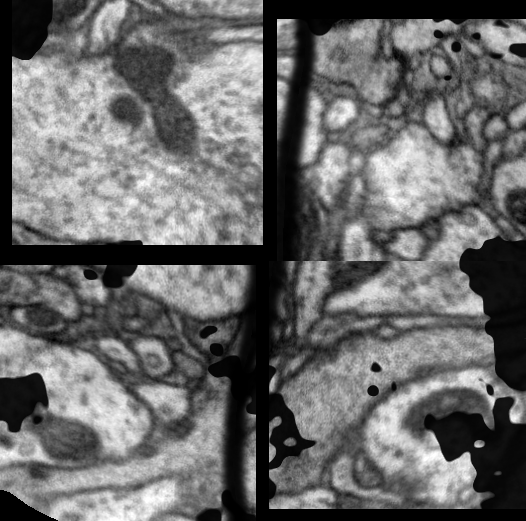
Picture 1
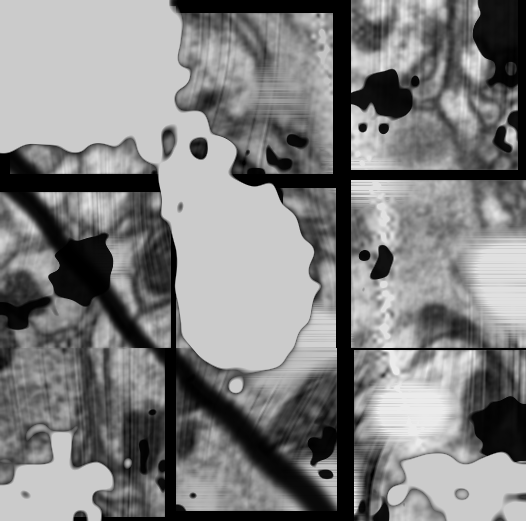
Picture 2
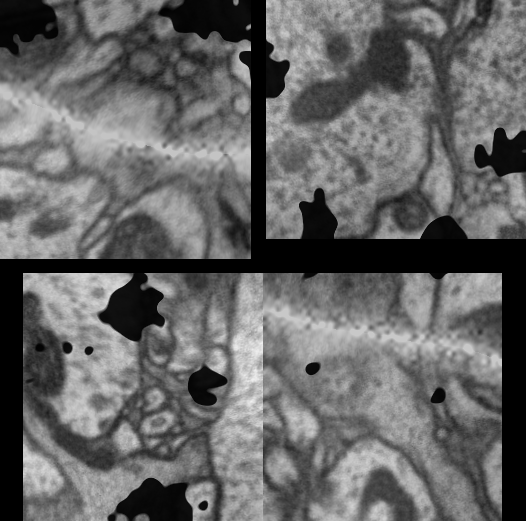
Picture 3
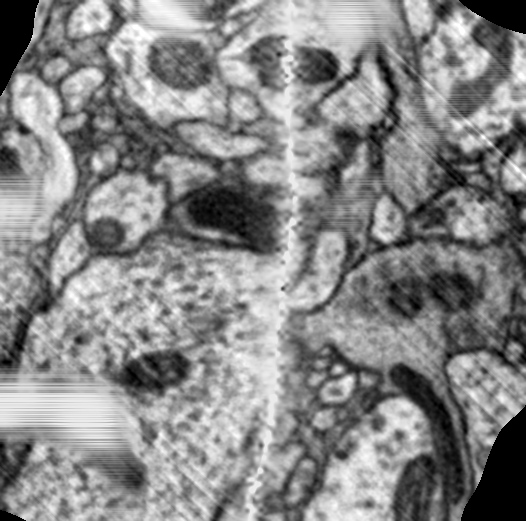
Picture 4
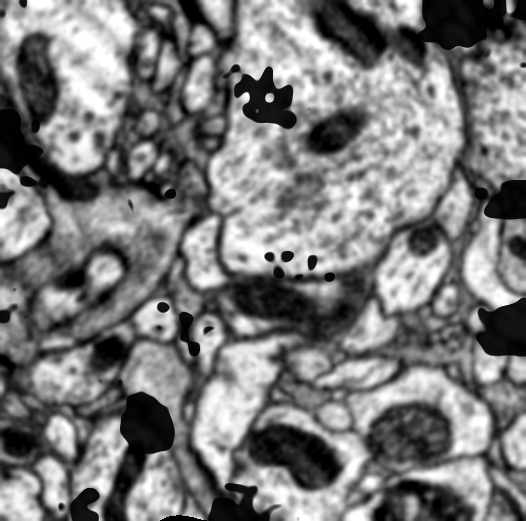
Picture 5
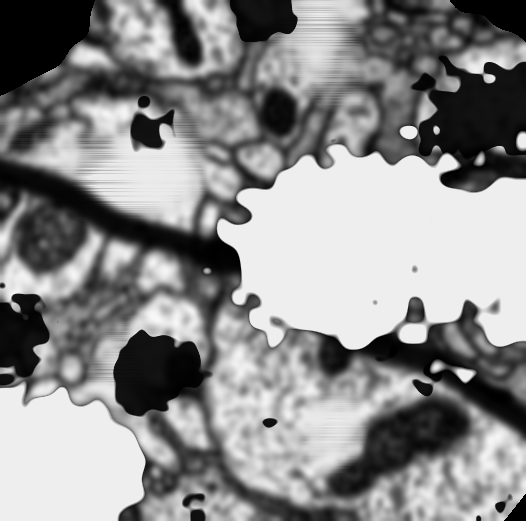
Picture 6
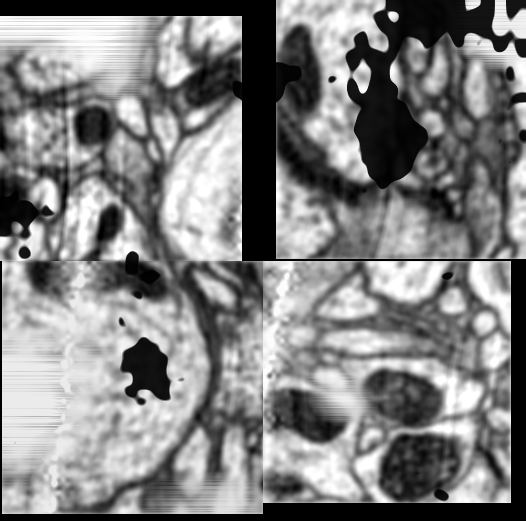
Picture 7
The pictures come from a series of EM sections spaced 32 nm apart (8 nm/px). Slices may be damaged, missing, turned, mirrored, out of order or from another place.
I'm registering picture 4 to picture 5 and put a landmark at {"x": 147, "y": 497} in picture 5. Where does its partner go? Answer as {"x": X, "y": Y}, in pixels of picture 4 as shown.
{"x": 460, "y": 64}

